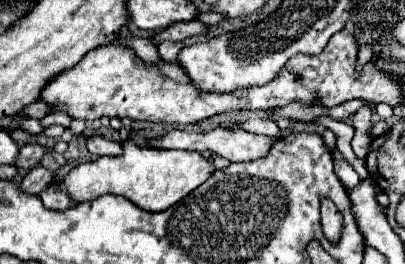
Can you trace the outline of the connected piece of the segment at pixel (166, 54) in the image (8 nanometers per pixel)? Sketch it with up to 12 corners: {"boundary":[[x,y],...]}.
{"boundary":[[183,42],[159,44],[159,54],[165,62],[177,60]]}

